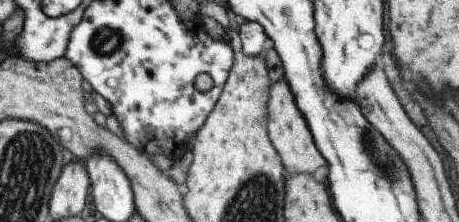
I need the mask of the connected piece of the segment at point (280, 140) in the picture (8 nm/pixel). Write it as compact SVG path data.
M277 80L277 82L271 83L269 106L267 108L269 108L269 114L267 114L269 140L281 156L287 174L313 174L321 166L325 166L325 160L319 154L319 150L315 148L314 140L311 138L308 122L303 118L303 114L299 112L291 87L286 80Z

